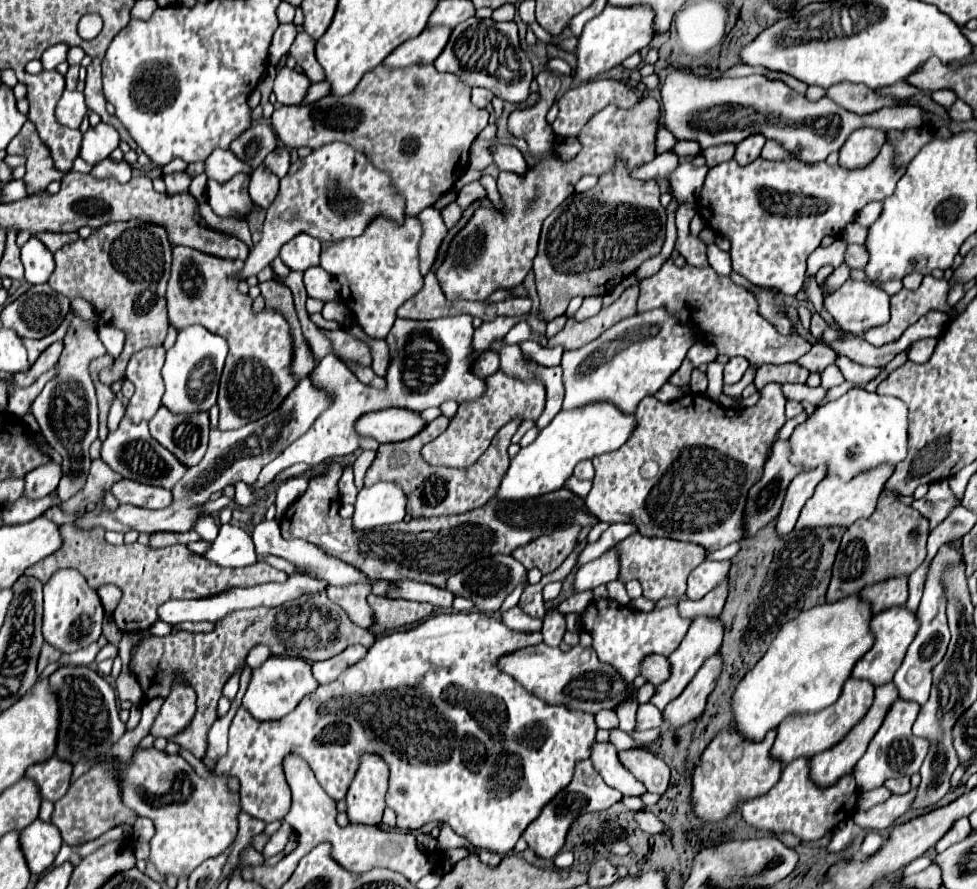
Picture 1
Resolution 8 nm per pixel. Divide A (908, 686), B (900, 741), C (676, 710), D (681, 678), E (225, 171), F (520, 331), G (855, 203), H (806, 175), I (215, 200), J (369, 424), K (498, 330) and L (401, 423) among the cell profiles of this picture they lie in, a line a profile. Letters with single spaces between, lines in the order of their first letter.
A
B
C
D
E
F
G H
I
J L
K

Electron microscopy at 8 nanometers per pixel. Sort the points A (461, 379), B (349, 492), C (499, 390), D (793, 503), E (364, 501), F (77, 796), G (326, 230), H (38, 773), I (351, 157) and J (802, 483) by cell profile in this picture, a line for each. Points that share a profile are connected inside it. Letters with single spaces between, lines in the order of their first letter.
A
B
C
D J
E
F
G I
H

